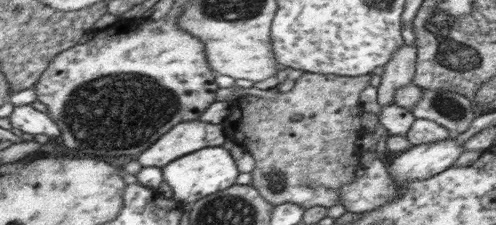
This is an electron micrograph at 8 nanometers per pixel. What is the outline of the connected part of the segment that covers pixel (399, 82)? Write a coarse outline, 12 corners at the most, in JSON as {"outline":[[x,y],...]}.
{"outline":[[402,44],[386,63],[376,103],[389,105],[412,81],[414,44]]}

